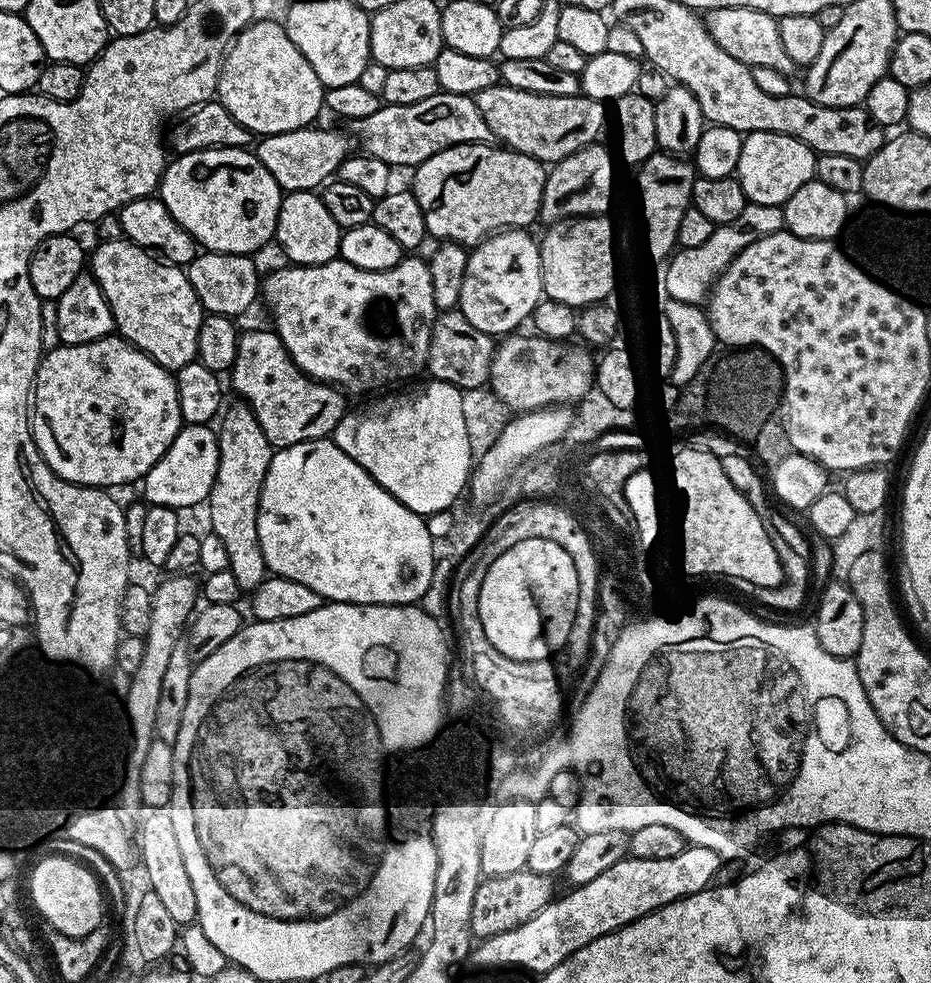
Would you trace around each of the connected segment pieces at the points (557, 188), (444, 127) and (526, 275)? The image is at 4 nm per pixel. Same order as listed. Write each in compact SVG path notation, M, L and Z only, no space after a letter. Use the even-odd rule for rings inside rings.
M600 142L587 144L565 160L551 165L544 178L544 193L540 203L539 219L545 220L545 225L568 220L571 216L598 216L609 211L607 208L612 204L612 191L616 188L617 161L613 149L603 148L602 145Z
M438 91L414 106L394 106L381 103L370 118L351 121L351 135L360 139L360 144L367 155L378 158L390 166L401 164L408 170L426 162L434 154L459 144L492 144L494 137L486 118L478 111L475 99L462 94L450 94Z
M500 230L480 241L468 253L466 278L462 281L462 294L458 311L478 330L493 338L503 337L517 331L520 323L527 321L538 302L544 296L542 266L540 265L540 246L535 239L528 237L524 230Z

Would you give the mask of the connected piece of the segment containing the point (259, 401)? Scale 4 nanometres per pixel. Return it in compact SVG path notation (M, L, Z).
M272 330L248 333L245 331L241 335L236 361L230 369L231 376L233 386L240 391L239 399L252 409L252 413L256 415L258 426L262 426L262 430L268 441L271 442L273 449L289 448L298 442L331 437L339 424L339 420L346 413L346 407L344 407L345 393L333 385L324 384L320 380L314 380L307 376L292 361L290 354L284 348L284 343Z

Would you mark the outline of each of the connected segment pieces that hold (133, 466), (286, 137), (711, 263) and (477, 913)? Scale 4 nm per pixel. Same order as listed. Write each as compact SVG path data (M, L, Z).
M116 334L104 336L102 339L89 344L60 344L55 347L52 349L49 347L43 353L41 362L36 367L34 407L30 412L32 437L42 454L42 458L50 465L56 475L63 478L63 480L69 480L72 484L83 484L90 488L112 490L115 484L128 484L131 480L143 481L144 475L156 465L162 458L162 454L166 454L166 450L171 444L176 443L176 437L180 435L182 421L180 419L180 407L178 406L178 390L176 389L173 373L162 365L154 363L136 345L129 344L127 340Z
M317 126L286 131L284 134L263 137L257 141L254 151L256 157L270 170L281 191L305 192L321 187L340 169L340 164L350 154L349 137L336 130L322 130Z
M748 203L742 214L734 218L734 222L718 224L714 234L710 234L710 238L707 242L702 242L702 246L680 248L667 261L668 269L662 275L662 281L669 292L669 298L677 299L678 302L703 305L717 278L723 274L726 266L730 266L730 262L734 262L734 258L738 258L738 254L742 254L742 250L746 250L746 246L758 242L758 238L766 238L770 234L783 231L785 231L784 210L781 205L762 206Z
M527 870L481 879L474 894L474 904L470 910L468 923L473 937L485 940L494 934L502 934L502 930L514 930L514 926L522 926L522 922L530 922L530 918L538 914L538 910L545 908L557 895L552 883L554 883L553 877L534 874Z

